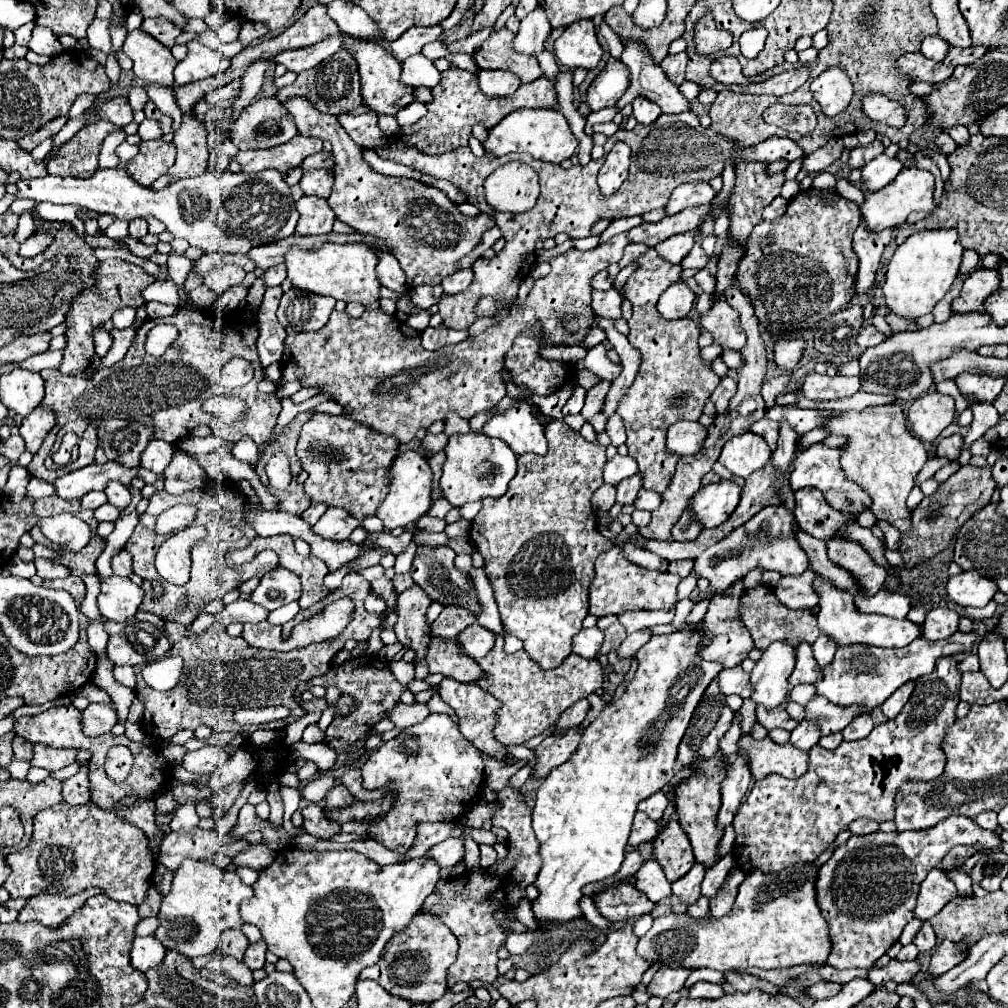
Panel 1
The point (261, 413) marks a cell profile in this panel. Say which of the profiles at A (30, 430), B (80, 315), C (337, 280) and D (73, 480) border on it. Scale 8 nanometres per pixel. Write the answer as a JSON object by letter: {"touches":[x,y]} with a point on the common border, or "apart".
{"A":{"touches":[50,428]},"B":{"touches":[77,373]},"C":"apart","D":{"touches":[72,471]}}

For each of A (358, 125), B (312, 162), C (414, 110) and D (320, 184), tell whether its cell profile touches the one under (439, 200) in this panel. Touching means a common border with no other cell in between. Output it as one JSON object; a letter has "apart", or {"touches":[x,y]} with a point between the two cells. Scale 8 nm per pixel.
{"A":{"touches":[347,133]},"B":{"touches":[333,159]},"C":"apart","D":{"touches":[332,186]}}

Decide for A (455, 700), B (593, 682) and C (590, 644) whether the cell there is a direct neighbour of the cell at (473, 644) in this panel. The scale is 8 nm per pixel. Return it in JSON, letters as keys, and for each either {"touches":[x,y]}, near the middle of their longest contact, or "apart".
{"A":"apart","B":{"touches":[491,649]},"C":"apart"}

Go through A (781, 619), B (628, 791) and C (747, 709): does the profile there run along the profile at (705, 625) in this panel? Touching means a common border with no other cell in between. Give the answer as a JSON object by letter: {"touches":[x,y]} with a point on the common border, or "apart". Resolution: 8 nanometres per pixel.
{"A":{"touches":[742,621]},"B":{"touches":[699,649]},"C":"apart"}

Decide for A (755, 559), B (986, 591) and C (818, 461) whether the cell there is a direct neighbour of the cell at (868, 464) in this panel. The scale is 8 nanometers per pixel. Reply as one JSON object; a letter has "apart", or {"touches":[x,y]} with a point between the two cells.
{"A":"apart","B":"apart","C":{"touches":[853,481]}}

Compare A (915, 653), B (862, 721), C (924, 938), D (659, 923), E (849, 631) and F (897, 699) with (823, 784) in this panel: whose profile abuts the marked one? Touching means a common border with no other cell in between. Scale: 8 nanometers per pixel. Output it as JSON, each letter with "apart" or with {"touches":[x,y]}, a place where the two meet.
{"A":{"touches":[935,665]},"B":{"touches":[861,737]},"C":"apart","D":{"touches":[779,871]},"E":"apart","F":{"touches":[905,703]}}

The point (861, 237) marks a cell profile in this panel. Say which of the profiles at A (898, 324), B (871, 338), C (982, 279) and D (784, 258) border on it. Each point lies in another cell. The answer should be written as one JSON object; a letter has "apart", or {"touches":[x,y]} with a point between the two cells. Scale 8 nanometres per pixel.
{"A":"apart","B":"apart","C":"apart","D":{"touches":[856,257]}}

